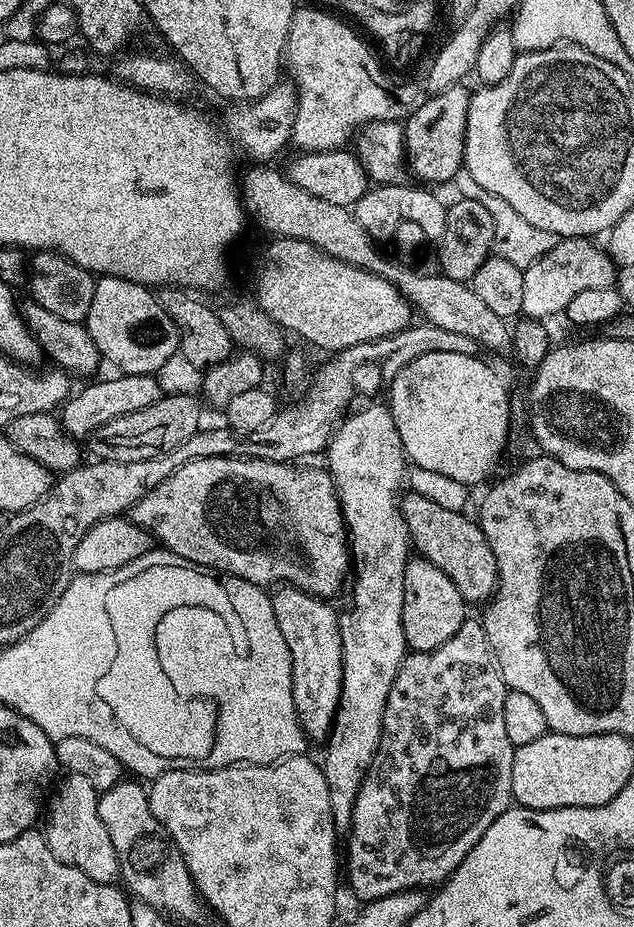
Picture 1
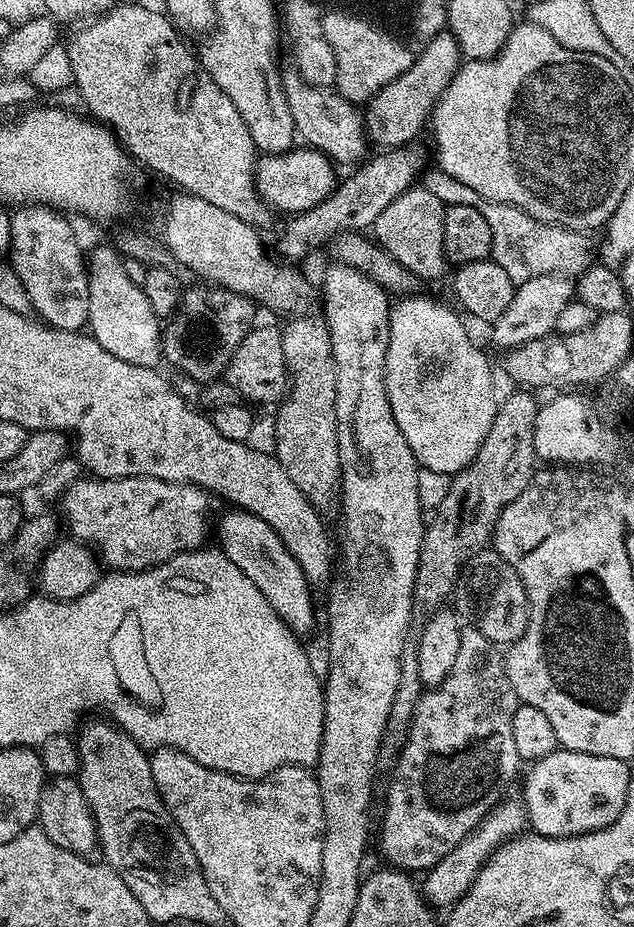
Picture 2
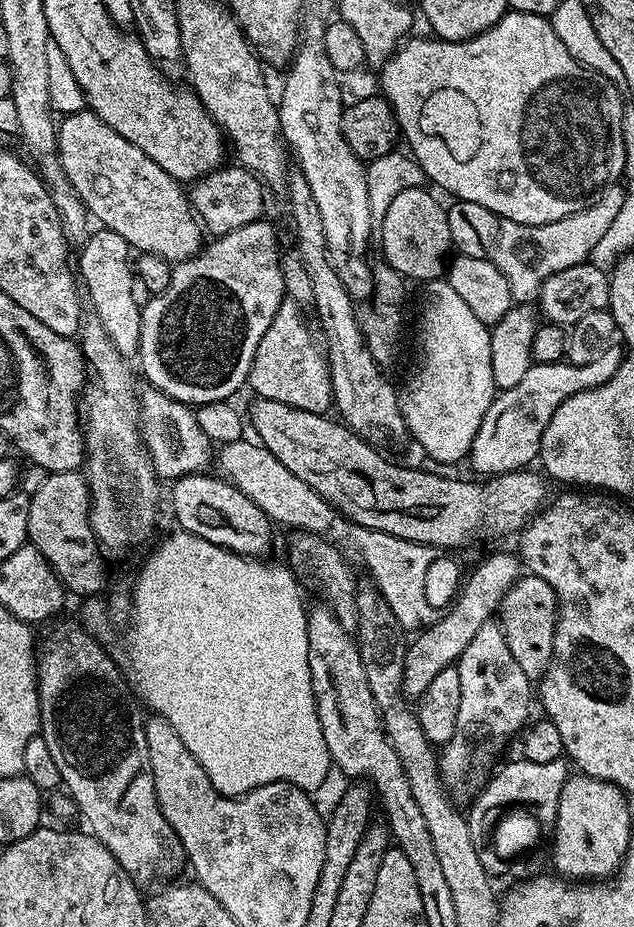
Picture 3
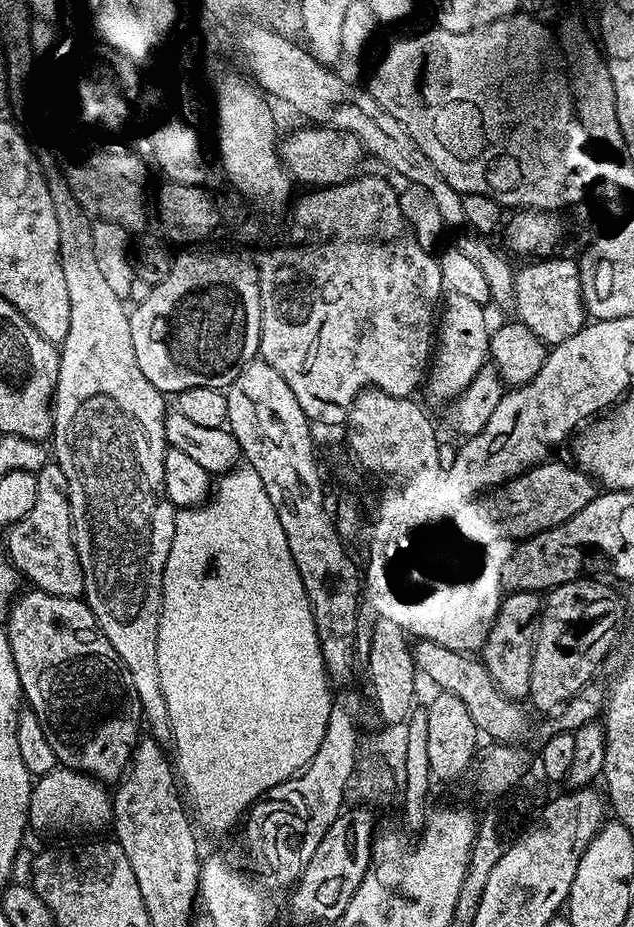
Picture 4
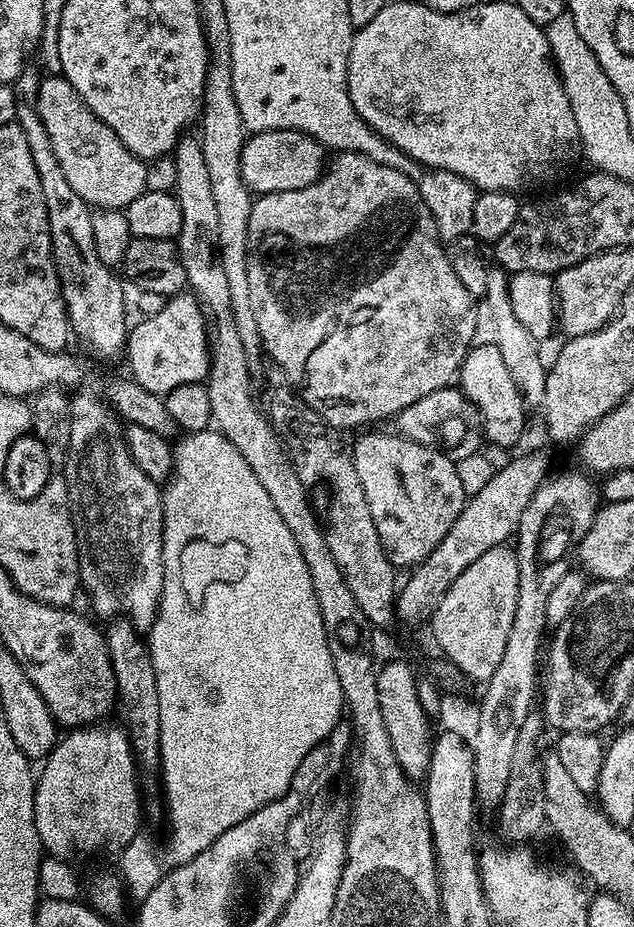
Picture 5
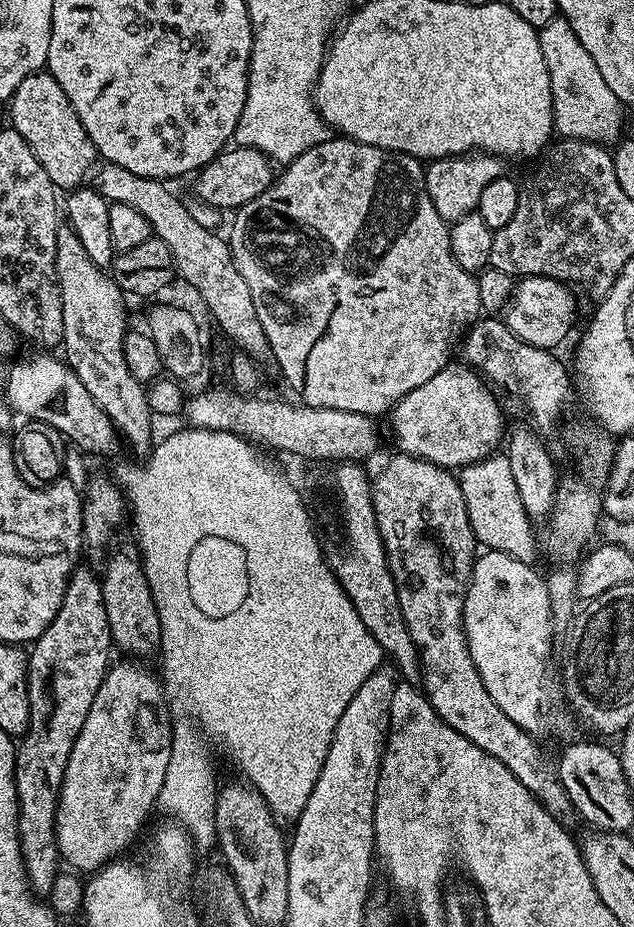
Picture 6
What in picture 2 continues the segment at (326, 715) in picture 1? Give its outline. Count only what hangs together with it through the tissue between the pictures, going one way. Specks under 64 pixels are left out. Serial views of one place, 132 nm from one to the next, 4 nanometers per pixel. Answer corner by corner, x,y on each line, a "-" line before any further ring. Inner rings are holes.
228,510
214,528
214,536
220,539
219,551
224,553
258,590
262,590
262,598
274,606
274,614
280,621
295,632
297,637
304,635
316,624
316,608
312,605
314,588
308,583
306,575
294,556
282,542
282,538
262,518
252,512

